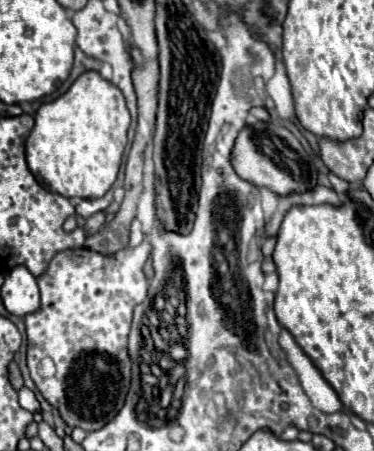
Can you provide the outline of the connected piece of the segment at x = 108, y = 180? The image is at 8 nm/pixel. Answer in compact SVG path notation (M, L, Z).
M84 72L76 78L66 94L38 108L34 116L34 128L26 140L28 168L38 184L50 192L58 192L66 198L100 198L112 188L118 176L122 152L128 142L128 126L130 112L126 108L122 92L104 80L98 72Z

